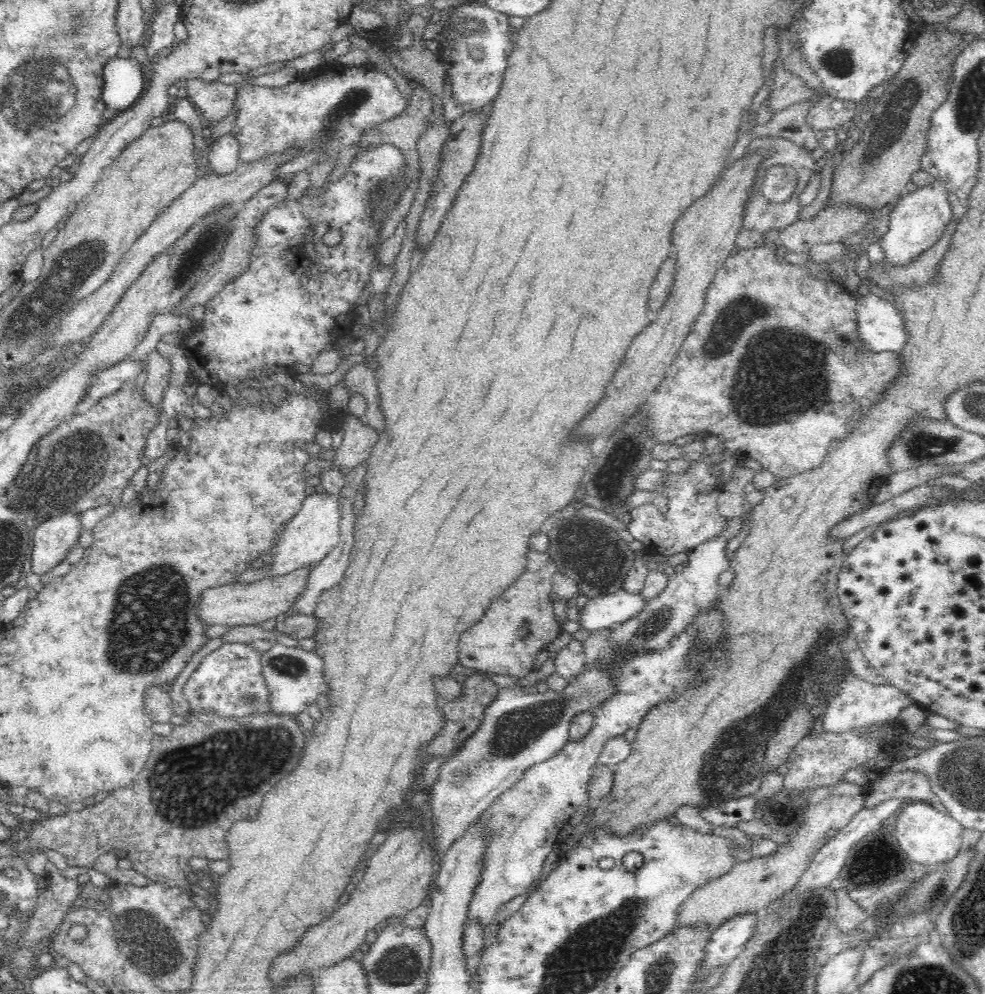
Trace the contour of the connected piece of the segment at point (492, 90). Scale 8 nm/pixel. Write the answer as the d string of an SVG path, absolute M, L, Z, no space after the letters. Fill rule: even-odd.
M483 2L468 3L455 8L453 15L446 19L447 22L450 22L452 17L455 17L457 22L464 22L464 20L478 21L480 28L467 35L458 35L453 45L446 50L440 48L440 59L445 65L443 77L449 78L451 97L462 112L480 112L493 102L502 86L507 58L515 43L515 41L512 41L513 29L506 14L488 8ZM474 48L483 50L483 57L479 61L475 61L470 56L470 50Z

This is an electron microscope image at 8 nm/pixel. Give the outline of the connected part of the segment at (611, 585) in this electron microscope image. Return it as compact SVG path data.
M578 514L565 519L556 517L554 520L550 520L550 524L546 522L546 533L550 537L547 553L556 563L558 571L569 574L578 583L579 593L588 598L618 592L626 578L626 573L636 560L636 552L628 549L627 542L618 537L614 529L600 521L588 519Z

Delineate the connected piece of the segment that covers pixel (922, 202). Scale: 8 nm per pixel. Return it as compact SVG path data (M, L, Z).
M937 178L933 183L916 189L914 192L903 192L897 199L897 205L889 214L887 233L880 238L884 252L884 261L898 266L912 262L919 254L944 234L946 227L954 220L948 191L943 182Z

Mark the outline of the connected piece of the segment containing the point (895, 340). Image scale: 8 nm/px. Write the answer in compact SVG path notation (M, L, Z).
M869 295L856 304L858 335L867 352L902 354L908 341L905 319L889 301Z

